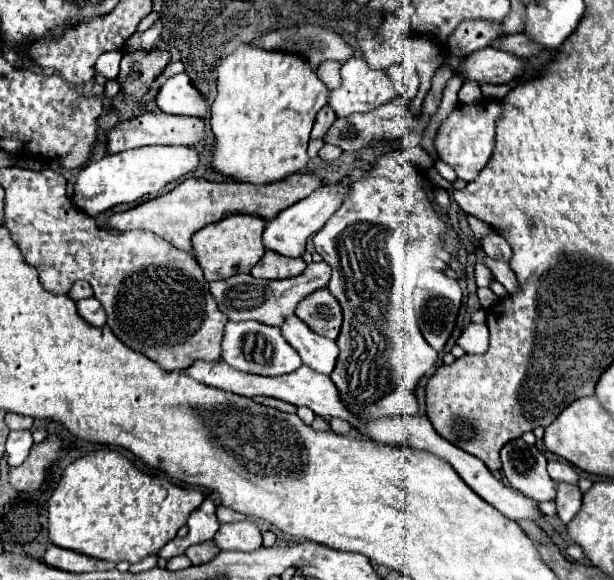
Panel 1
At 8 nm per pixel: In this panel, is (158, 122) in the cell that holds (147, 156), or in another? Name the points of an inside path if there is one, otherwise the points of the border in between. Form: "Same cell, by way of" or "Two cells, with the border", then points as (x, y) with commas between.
Two cells, with the border (109, 154), (121, 153), (122, 151), (129, 151), (130, 149), (135, 149), (138, 147), (142, 148), (145, 146), (154, 145), (191, 146)

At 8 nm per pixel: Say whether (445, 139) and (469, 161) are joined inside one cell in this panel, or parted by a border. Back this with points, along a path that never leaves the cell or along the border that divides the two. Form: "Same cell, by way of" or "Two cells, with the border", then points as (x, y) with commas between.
Same cell, by way of (446, 158)

